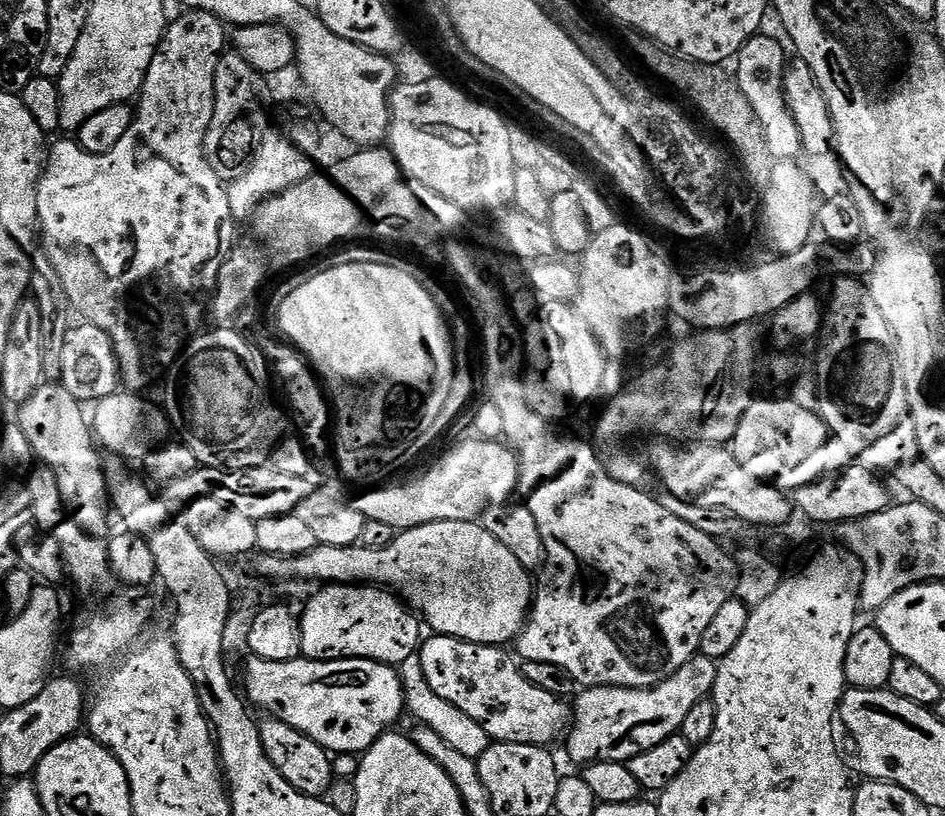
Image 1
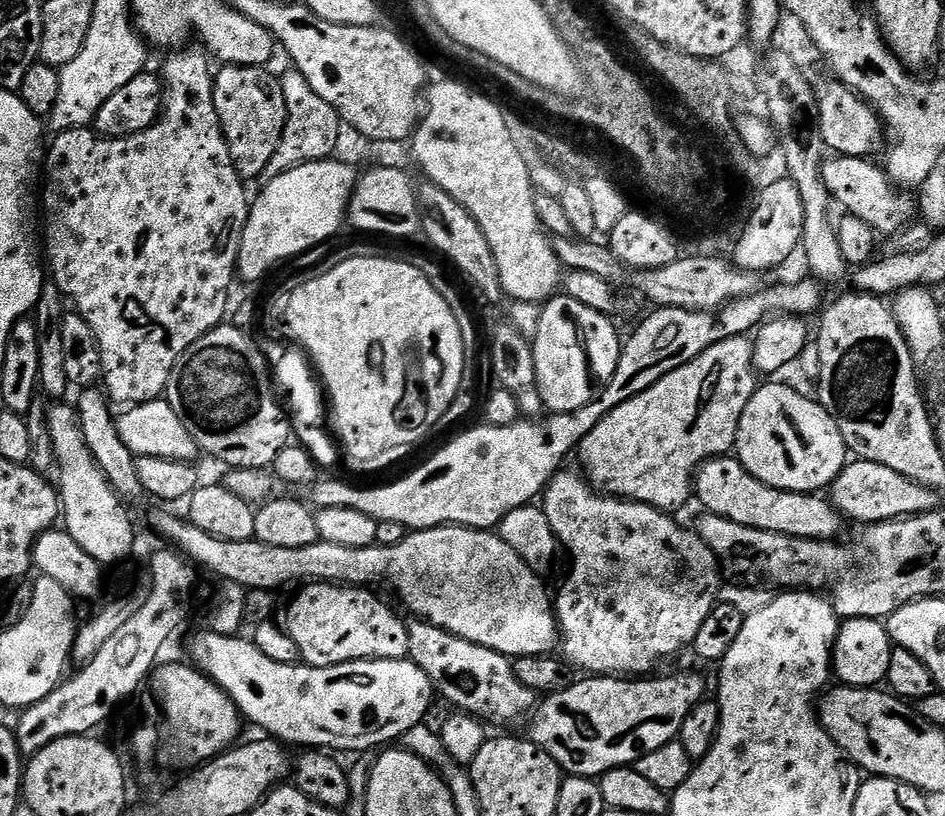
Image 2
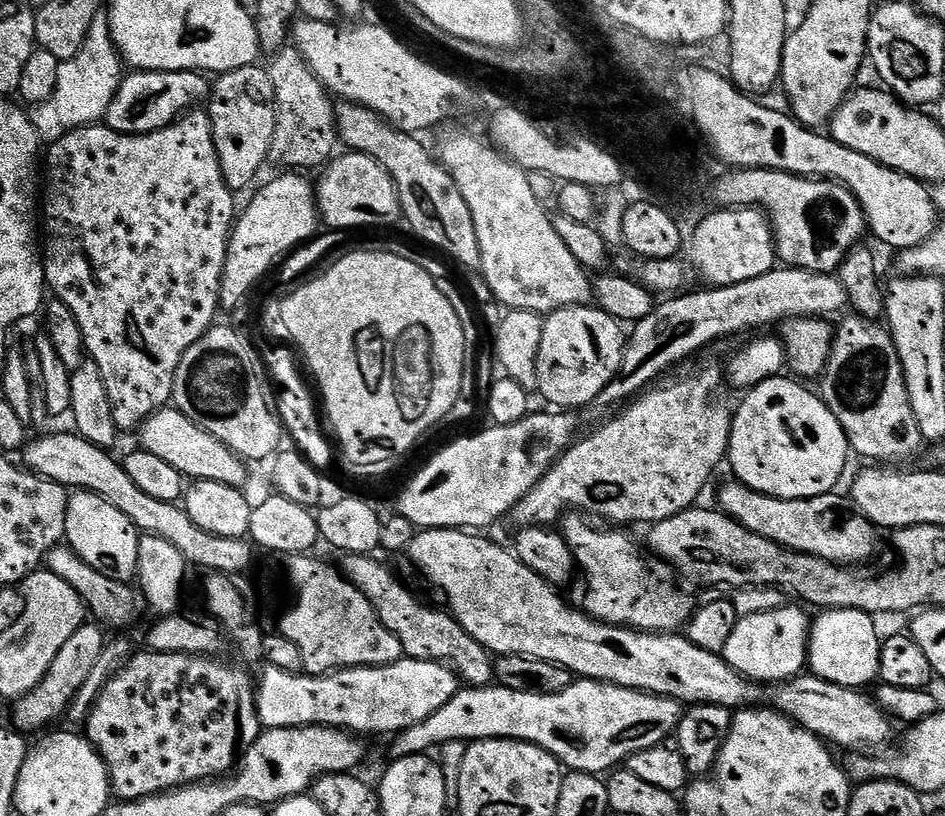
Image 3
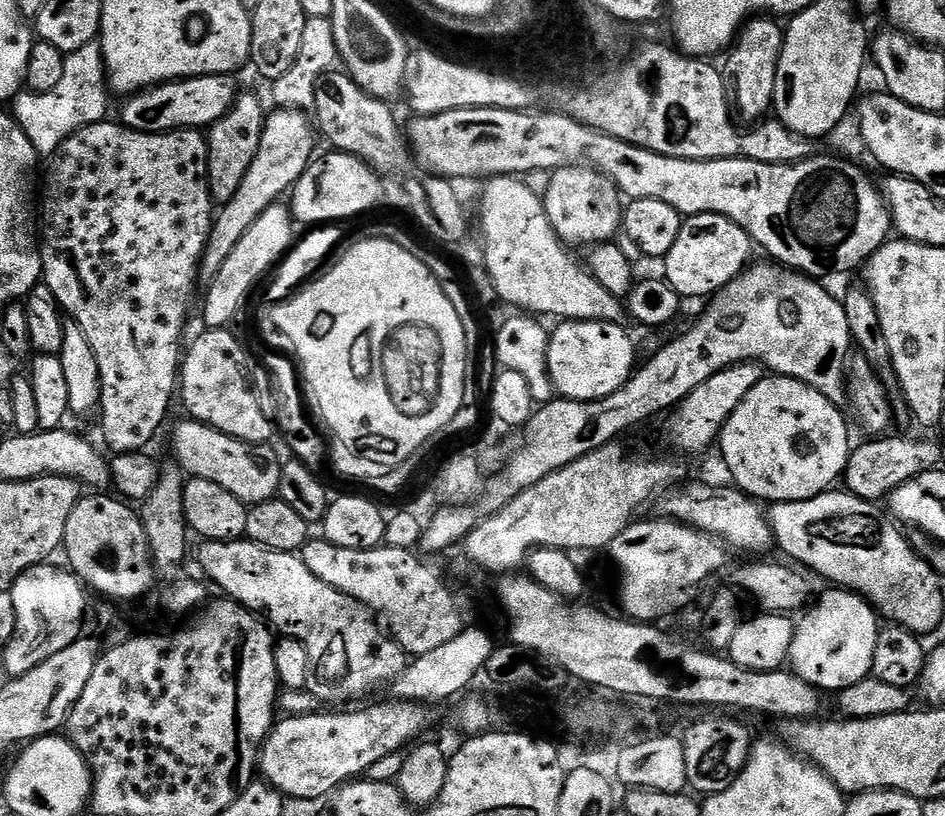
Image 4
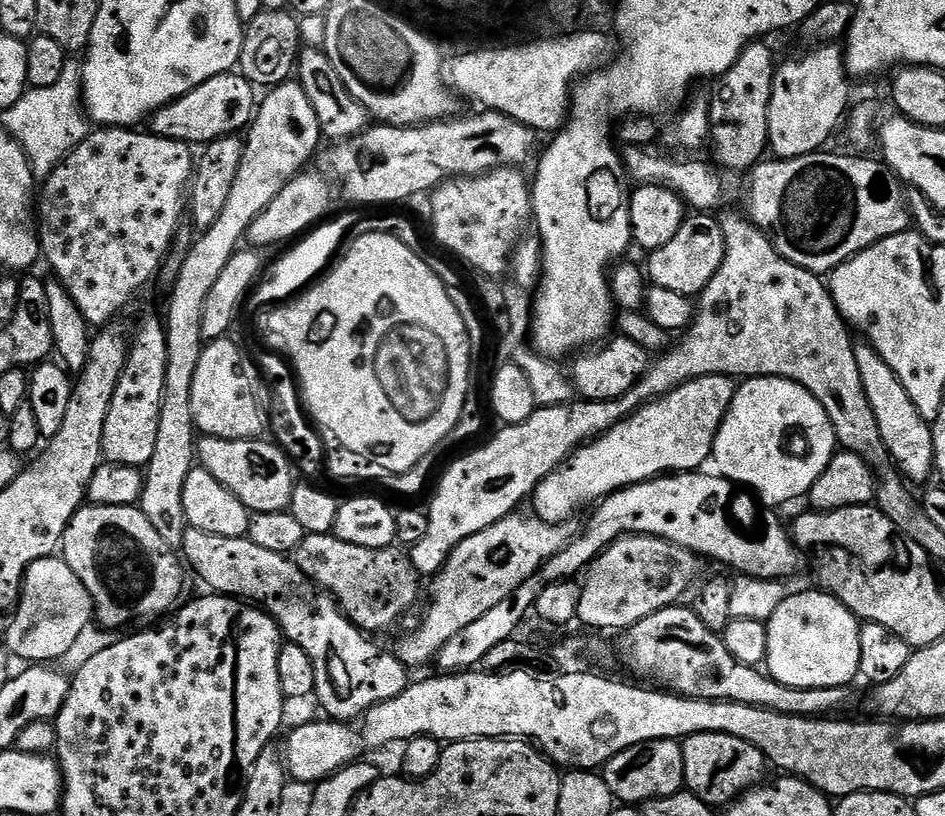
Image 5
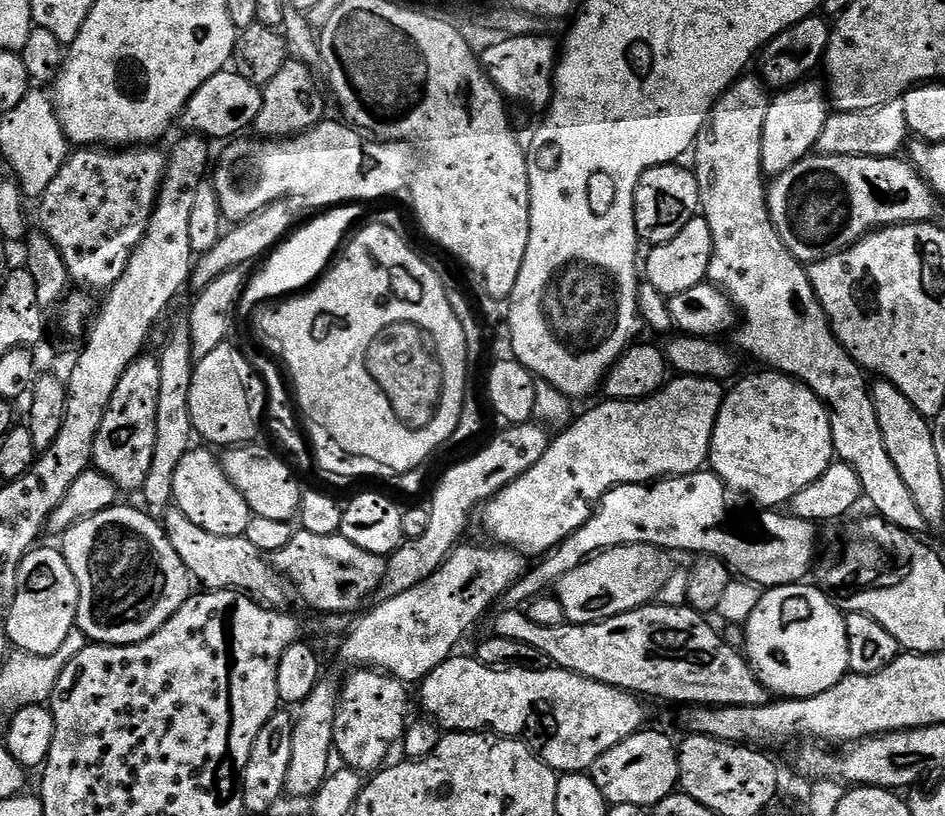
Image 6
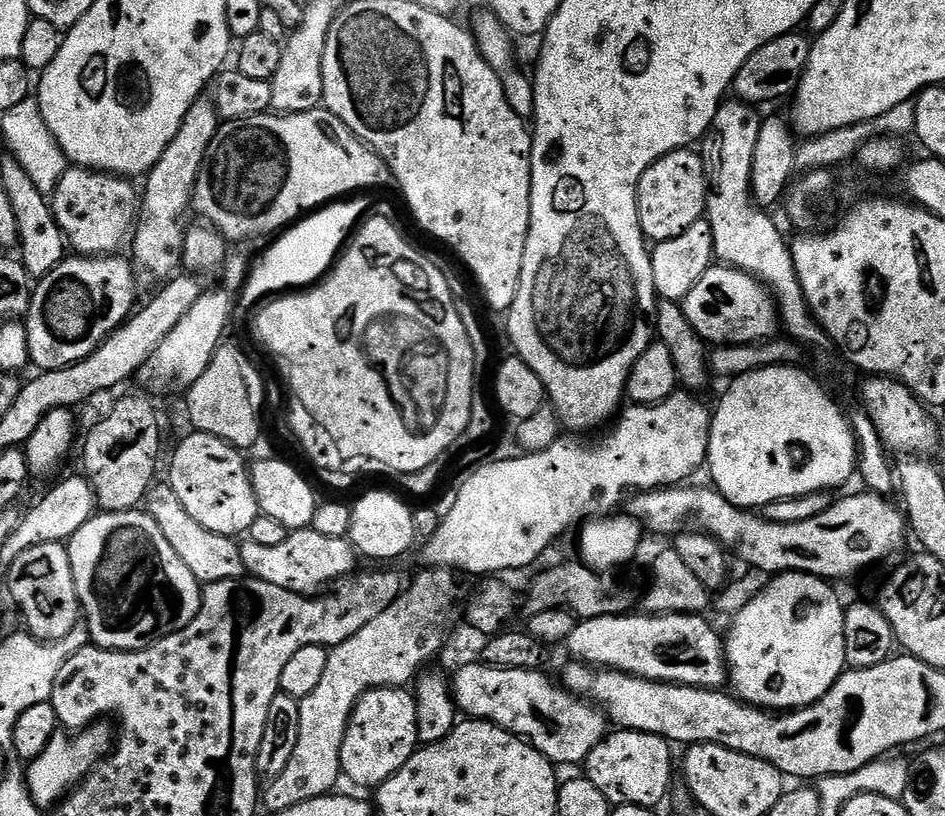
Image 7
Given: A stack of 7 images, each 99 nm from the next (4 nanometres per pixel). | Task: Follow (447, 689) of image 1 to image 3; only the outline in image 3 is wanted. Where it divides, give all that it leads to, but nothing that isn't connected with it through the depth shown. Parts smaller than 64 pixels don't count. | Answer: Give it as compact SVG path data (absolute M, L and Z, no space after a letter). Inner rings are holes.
M348 554L343 557L344 569L342 575L348 583L353 584L364 597L371 602L376 613L380 615L380 621L386 626L386 630L390 630L390 634L394 634L394 638L398 638L404 647L404 656L410 660L434 660L443 662L456 673L457 677L465 685L473 688L486 688L494 680L494 660L488 649L472 638L470 634L466 634L466 630L462 630L462 626L452 617L452 613L443 607L431 608L428 604L423 604L386 565L372 554Z

